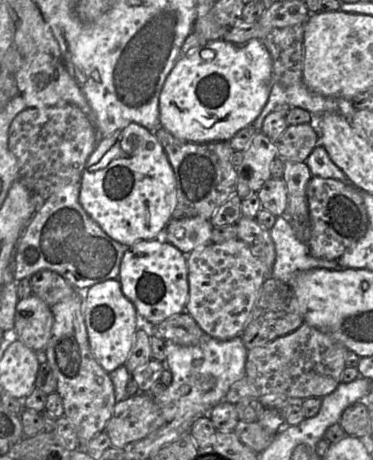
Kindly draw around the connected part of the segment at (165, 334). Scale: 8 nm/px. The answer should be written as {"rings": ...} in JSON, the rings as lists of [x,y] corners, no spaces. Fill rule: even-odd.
{"rings":[[[186,312],[173,315],[159,323],[155,326],[154,335],[180,346],[197,345],[205,336],[196,321]]]}

